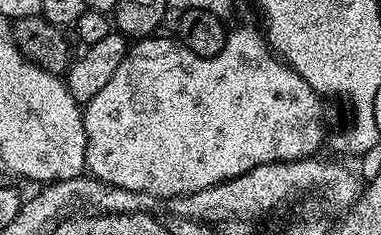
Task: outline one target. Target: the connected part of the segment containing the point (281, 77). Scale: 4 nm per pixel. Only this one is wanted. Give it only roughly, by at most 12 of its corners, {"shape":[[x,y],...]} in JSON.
{"shape":[[253,28],[161,34],[84,105],[88,175],[172,198],[326,143]]}

